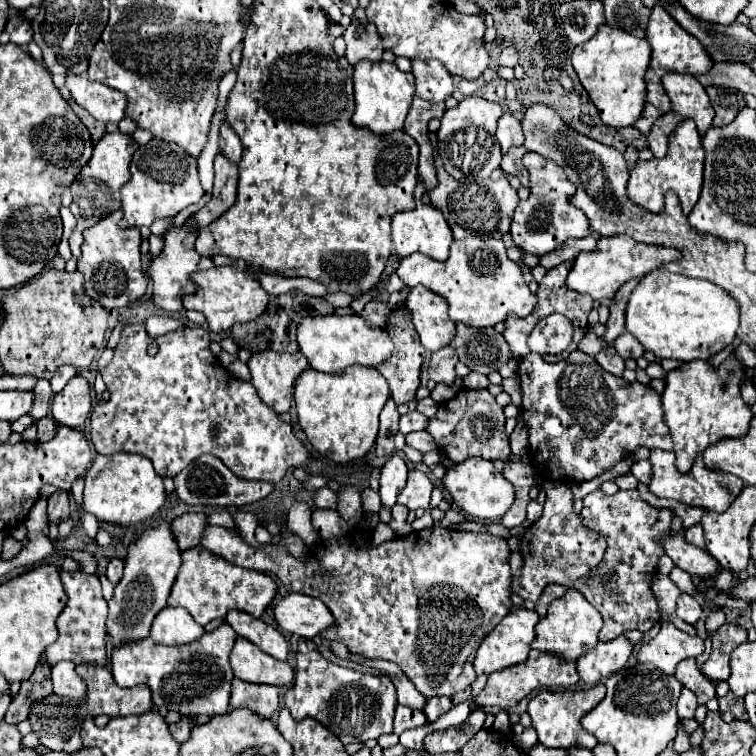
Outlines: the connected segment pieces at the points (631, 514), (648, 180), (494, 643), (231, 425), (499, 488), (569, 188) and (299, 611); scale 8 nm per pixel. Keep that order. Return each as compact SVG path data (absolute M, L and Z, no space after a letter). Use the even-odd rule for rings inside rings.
M598 489L584 497L580 519L586 528L600 531L608 541L604 563L600 563L592 575L574 585L574 589L584 593L584 597L600 611L604 619L600 641L612 641L630 629L638 629L642 633L650 631L660 619L658 605L650 589L658 557L664 555L664 549L656 543L656 539L670 531L672 511L648 505L636 489L618 491L616 495L604 495Z
M684 119L678 123L674 133L670 135L668 143L668 155L664 159L652 159L652 161L638 161L636 167L630 171L630 181L628 181L628 197L644 207L646 211L658 213L664 209L664 193L674 191L680 199L682 211L688 215L692 207L698 201L700 187L702 187L702 169L704 169L704 149L702 149L702 139L696 131L696 125L692 119Z
M516 607L498 623L498 627L494 627L486 635L486 639L482 641L482 645L480 645L478 653L476 653L476 659L474 659L474 669L476 669L476 681L472 683L472 695L474 697L484 689L486 679L488 679L490 673L500 671L504 667L510 667L510 665L516 665L516 663L524 663L528 659L530 643L536 637L534 625L538 623L538 619L540 617L536 615L536 611L528 611L524 607Z
M152 315L144 321L144 325L126 325L122 329L114 359L102 369L102 379L110 391L110 399L92 409L90 435L94 449L102 455L112 455L116 451L138 453L148 457L154 467L166 467L166 451L184 451L182 457L186 459L182 461L194 461L198 457L198 453L194 451L212 451L234 475L272 483L278 483L290 467L308 465L312 461L312 455L304 447L304 443L294 435L292 427L280 421L280 417L260 401L252 383L236 379L220 365L218 357L210 353L208 331L202 327L182 325L186 323L172 317ZM144 327L152 339L158 337L156 355L146 353L152 339L146 335Z
M472 457L462 461L460 465L454 465L446 471L444 489L450 493L454 505L458 505L466 515L470 515L476 521L498 521L514 503L514 487L504 479L504 475L494 467L492 461Z
M526 153L524 155L524 165L530 171L530 197L526 201L520 201L514 215L512 215L512 227L510 227L510 235L516 247L520 247L526 253L532 255L546 255L550 251L554 251L556 247L560 247L560 243L564 243L570 237L586 237L588 235L588 219L584 215L584 211L576 209L568 199L570 195L574 195L574 185L566 179L564 171L560 165L556 165L554 161L542 157L540 153ZM542 213L548 215L546 221L542 221ZM534 221L538 221L536 229L530 225Z
M302 593L286 595L274 607L274 617L280 629L286 633L296 633L302 639L314 639L334 623L332 611L328 611L320 599Z

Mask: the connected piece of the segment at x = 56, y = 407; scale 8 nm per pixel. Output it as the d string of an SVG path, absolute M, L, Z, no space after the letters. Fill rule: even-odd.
M76 375L66 383L66 387L60 393L52 397L50 411L56 423L66 427L80 427L86 421L90 407L90 385L84 377Z

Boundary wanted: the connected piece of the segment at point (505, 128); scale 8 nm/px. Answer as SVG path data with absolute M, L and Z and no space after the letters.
M506 111L502 115L502 119L498 121L496 139L498 139L500 147L502 147L502 153L506 153L510 149L510 145L522 145L524 143L520 121L510 111Z

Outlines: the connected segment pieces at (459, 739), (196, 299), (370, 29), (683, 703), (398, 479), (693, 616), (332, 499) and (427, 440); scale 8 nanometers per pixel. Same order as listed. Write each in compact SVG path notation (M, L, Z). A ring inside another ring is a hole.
M474 709L468 719L452 729L446 731L434 731L430 735L426 735L424 739L424 747L428 753L444 753L444 751L460 751L464 743L468 743L478 729L482 729L486 719L486 711L484 709Z
M236 263L192 273L192 281L196 285L196 291L192 295L184 295L184 309L202 311L206 315L210 331L214 333L228 331L236 323L246 323L260 317L268 305L268 293L262 289L262 285Z
M354 19L352 25L346 27L342 37L346 41L346 59L350 65L356 65L360 61L382 61L384 47L380 43L380 35L376 35L374 23Z
M682 689L682 695L680 695L680 699L678 699L678 715L692 719L696 707L698 707L696 695L694 695L690 689Z
M400 455L390 457L380 473L380 497L382 497L382 507L394 507L398 493L404 489L408 475L406 461Z
M680 593L678 601L676 601L676 615L678 615L682 621L694 625L694 623L702 617L702 607L698 605L698 601L696 601L692 595Z
M322 487L322 489L316 491L314 503L316 503L316 507L320 507L320 509L336 509L336 493L330 491L328 487Z
M428 431L410 433L410 435L406 437L406 445L414 447L414 449L418 449L418 451L422 451L422 453L426 453L426 451L430 451L430 449L434 449L434 447L436 447L436 445L434 445L434 441L432 441L432 437L428 435Z

